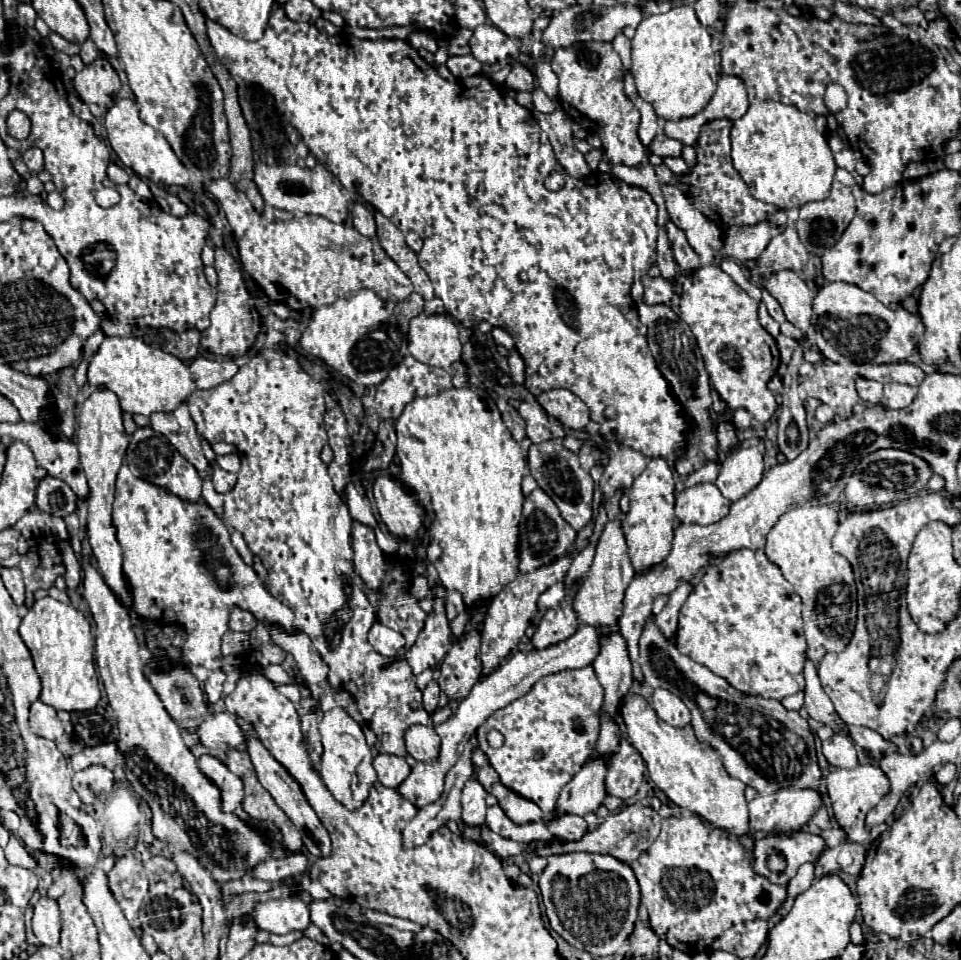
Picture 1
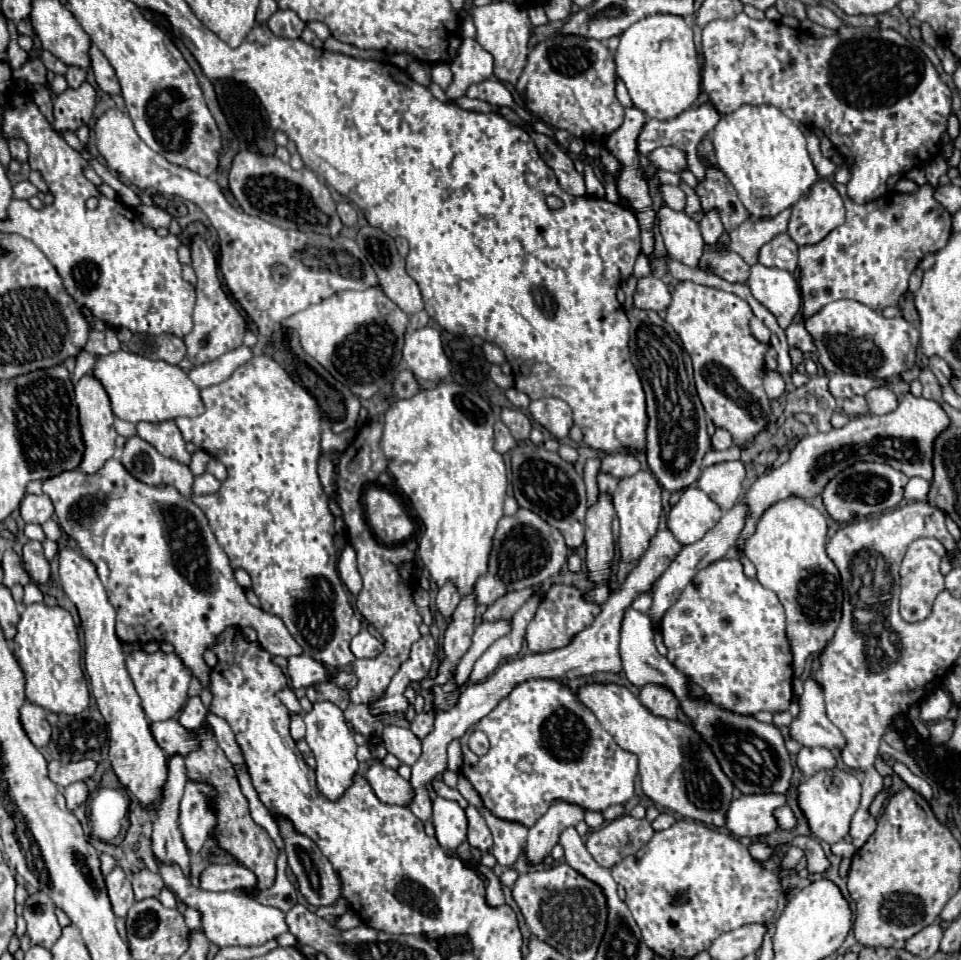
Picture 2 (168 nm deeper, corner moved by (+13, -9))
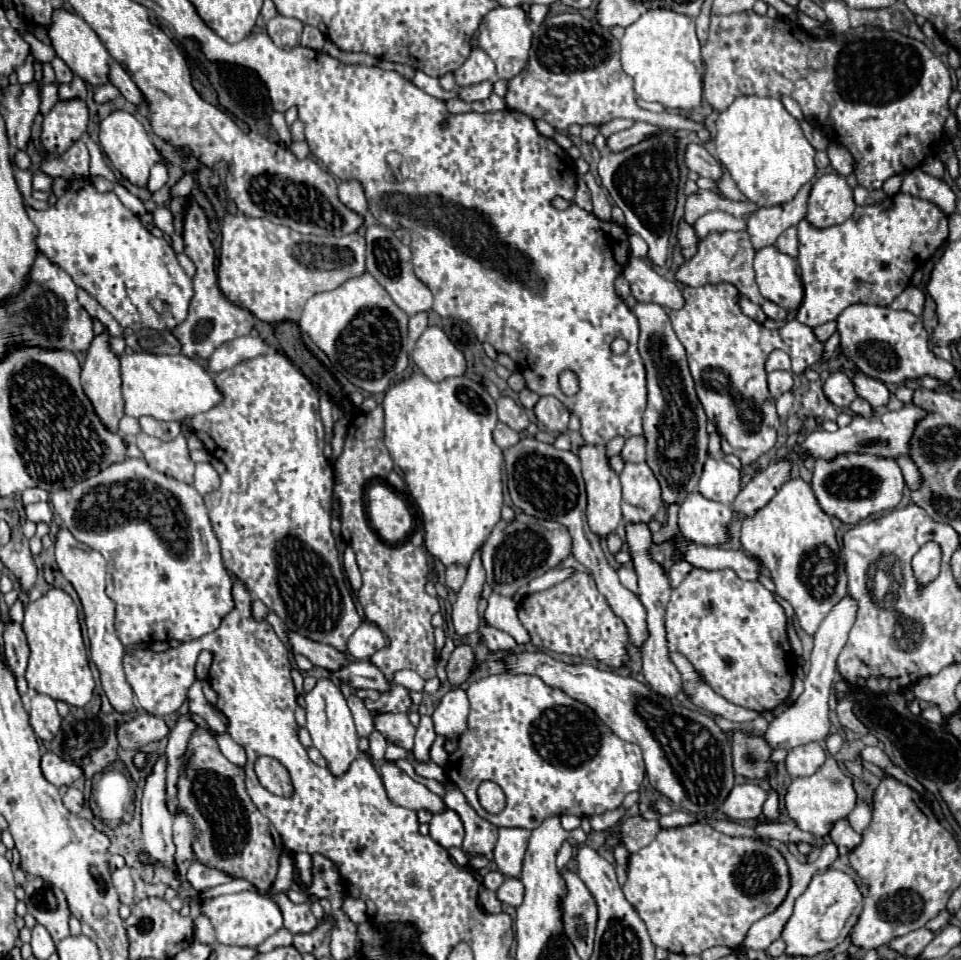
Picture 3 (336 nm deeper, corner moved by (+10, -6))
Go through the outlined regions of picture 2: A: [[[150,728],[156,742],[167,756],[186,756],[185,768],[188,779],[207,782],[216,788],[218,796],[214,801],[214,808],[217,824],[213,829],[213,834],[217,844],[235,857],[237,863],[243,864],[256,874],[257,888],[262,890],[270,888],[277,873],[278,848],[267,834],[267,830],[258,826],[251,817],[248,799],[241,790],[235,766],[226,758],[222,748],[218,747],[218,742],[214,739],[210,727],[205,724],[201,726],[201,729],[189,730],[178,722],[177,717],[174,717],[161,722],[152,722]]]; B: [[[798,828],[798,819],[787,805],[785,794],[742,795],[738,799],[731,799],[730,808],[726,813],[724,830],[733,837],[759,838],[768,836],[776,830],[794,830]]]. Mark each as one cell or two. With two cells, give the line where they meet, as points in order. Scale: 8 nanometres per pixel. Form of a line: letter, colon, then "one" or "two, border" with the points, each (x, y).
A: two, border (200, 729), (198, 733), (199, 746), (186, 756)
B: two, border (787, 805), (781, 806), (775, 813), (779, 829)

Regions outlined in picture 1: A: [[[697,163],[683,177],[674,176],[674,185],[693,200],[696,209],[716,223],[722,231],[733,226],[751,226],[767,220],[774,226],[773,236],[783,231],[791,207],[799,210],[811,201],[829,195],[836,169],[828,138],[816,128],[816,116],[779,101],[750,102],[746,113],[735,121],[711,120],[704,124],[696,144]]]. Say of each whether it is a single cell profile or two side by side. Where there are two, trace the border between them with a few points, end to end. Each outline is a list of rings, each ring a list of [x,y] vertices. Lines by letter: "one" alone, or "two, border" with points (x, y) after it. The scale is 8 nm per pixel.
A: two, border (732, 122), (729, 130), (729, 156), (732, 167), (752, 196), (787, 212)

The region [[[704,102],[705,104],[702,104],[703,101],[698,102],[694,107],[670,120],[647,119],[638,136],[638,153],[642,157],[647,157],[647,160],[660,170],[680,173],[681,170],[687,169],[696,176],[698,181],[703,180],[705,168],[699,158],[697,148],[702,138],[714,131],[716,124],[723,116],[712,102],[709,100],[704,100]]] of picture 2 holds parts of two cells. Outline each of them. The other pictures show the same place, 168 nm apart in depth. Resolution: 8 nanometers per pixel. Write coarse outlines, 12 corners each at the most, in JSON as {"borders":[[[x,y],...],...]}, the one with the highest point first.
{"borders":[[[709,100],[670,120],[647,119],[638,153],[675,146],[698,181],[697,148],[723,116]],[[675,146],[655,148],[647,160],[660,170],[687,169],[686,153]]]}

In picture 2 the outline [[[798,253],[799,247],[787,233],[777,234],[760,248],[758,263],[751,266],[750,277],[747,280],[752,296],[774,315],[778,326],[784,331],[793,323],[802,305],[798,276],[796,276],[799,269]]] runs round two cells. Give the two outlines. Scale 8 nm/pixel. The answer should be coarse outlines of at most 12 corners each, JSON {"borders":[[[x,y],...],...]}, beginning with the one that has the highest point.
{"borders":[[[787,233],[763,244],[758,263],[798,274],[799,247]],[[757,263],[747,284],[785,331],[802,305],[798,276]]]}

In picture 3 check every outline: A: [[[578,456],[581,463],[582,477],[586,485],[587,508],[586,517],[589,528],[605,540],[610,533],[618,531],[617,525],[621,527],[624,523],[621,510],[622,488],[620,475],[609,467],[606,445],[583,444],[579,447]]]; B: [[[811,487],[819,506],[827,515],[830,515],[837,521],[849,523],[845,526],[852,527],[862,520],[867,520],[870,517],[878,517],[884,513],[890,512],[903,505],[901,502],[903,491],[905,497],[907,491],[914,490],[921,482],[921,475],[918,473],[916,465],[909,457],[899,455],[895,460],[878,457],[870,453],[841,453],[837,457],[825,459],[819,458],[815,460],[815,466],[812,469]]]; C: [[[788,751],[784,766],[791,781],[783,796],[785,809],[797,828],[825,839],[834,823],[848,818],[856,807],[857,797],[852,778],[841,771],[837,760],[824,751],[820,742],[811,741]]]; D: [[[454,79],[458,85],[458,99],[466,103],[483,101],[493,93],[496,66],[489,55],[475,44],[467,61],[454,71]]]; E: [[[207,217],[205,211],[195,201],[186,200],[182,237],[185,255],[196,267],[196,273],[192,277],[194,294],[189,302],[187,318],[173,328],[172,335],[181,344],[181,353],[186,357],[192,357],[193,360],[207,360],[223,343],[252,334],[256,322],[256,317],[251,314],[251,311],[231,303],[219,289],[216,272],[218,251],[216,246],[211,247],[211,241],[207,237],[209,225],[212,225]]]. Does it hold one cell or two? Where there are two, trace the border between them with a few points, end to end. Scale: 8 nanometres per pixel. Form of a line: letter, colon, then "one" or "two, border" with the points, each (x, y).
A: one
B: two, border (895, 460), (901, 475), (907, 490)
C: two, border (827, 754), (824, 762), (810, 775), (793, 777), (791, 779)
D: two, border (492, 81), (490, 79), (482, 80), (475, 84), (458, 88)
E: one

